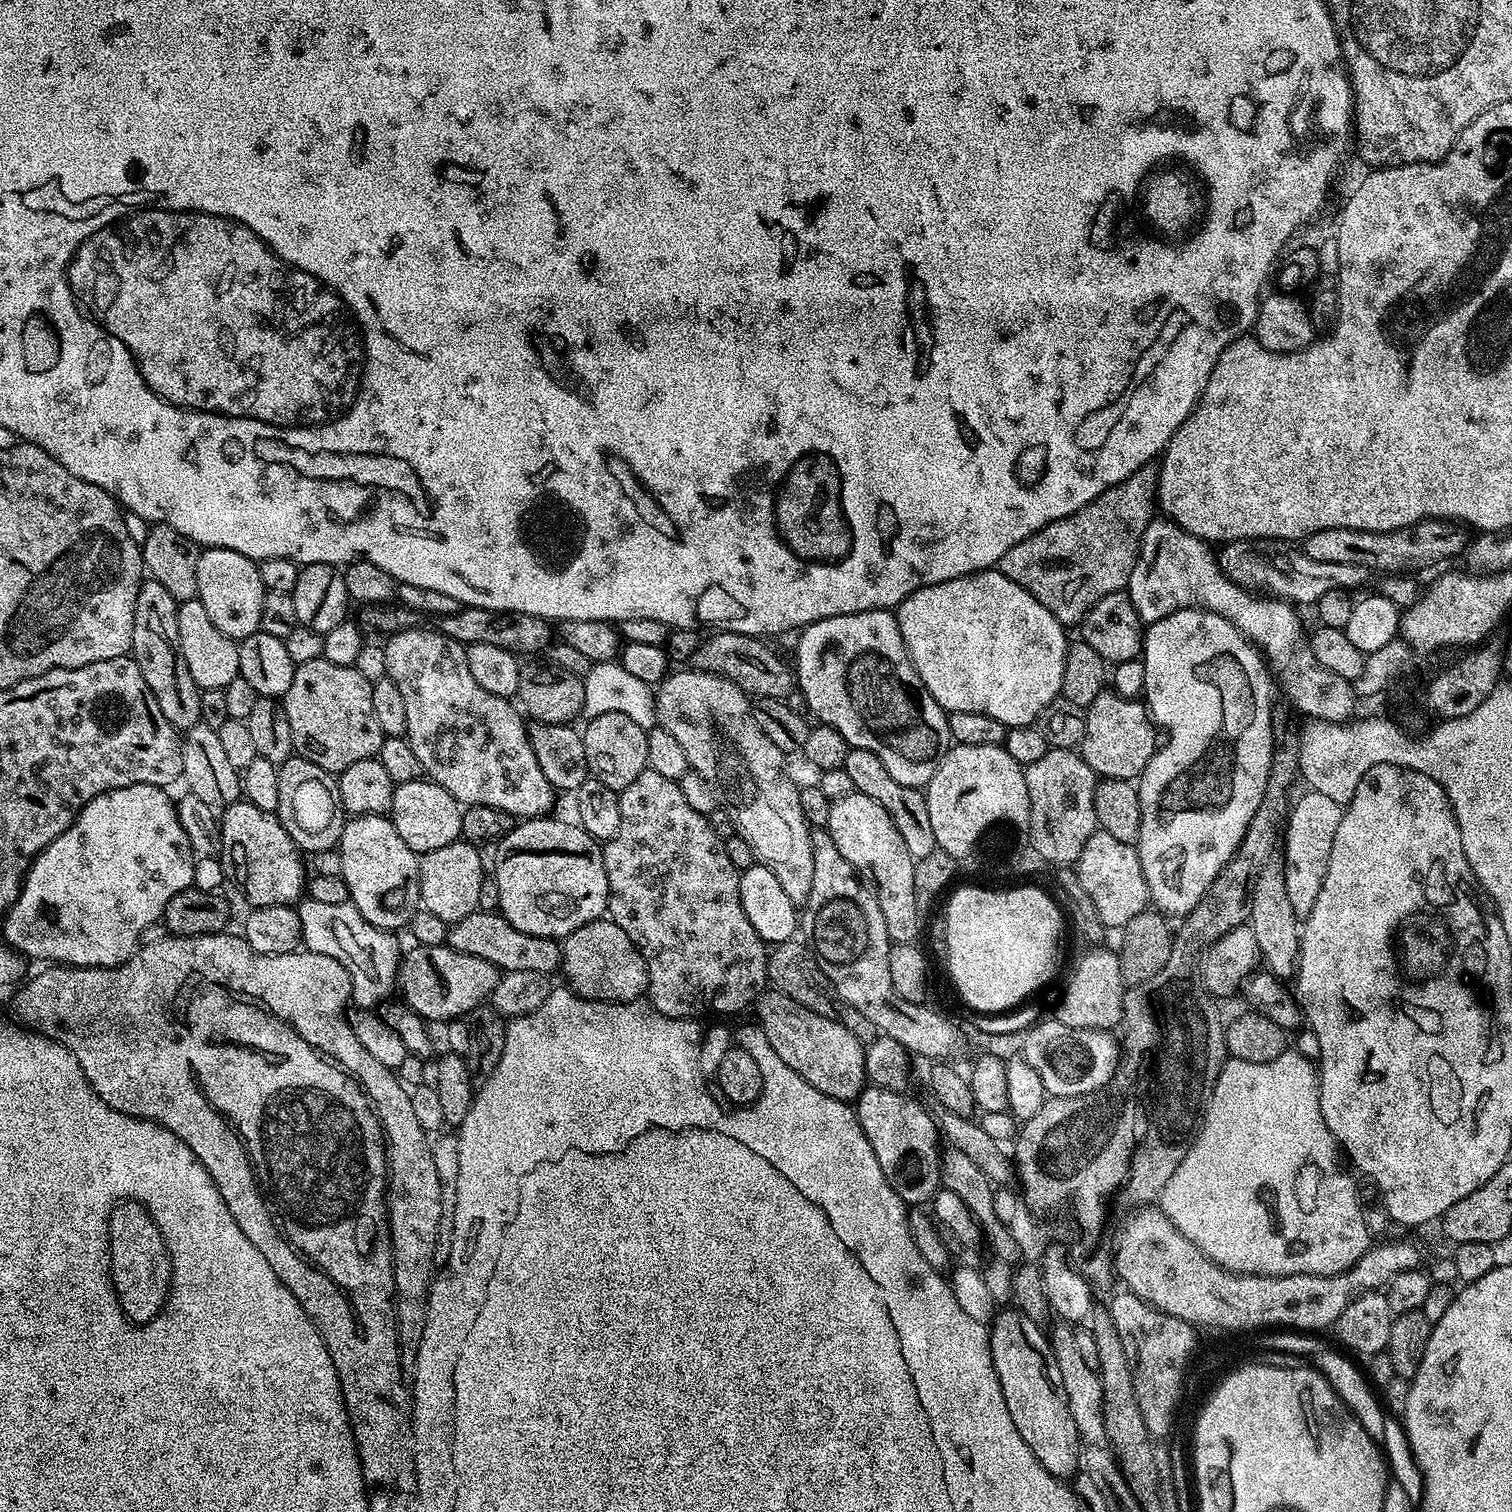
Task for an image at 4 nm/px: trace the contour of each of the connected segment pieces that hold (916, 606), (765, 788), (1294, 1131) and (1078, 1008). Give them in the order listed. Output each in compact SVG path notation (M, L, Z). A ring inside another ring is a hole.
M998 570L971 572L969 576L950 578L946 582L938 582L934 586L914 590L914 594L910 594L899 604L894 615L898 622L898 630L902 630L902 638L906 642L908 656L912 660L912 665L918 670L918 678L922 678L926 690L930 690L930 694L934 698L934 702L938 702L938 706L947 713L986 714L990 718L1002 722L1008 728L1027 728L1035 725L1042 710L1060 695L1062 670L1066 668L1066 650L1070 643L1070 636L1064 633L1067 632L1065 625L1060 624L1058 618L1054 618L1054 614L1050 614L1050 610L1046 610L1046 606L1042 606L1042 602L1038 602L1038 598L1034 598L1034 594L1022 590L1022 586L1018 586L1018 582L1006 578Z
M669 671L655 689L656 724L670 730L670 734L682 746L686 753L688 767L693 772L702 774L706 782L712 784L719 803L730 810L730 818L734 822L739 836L747 842L750 850L756 855L756 863L764 864L774 878L785 882L804 880L810 882L814 878L814 850L812 849L812 833L808 820L802 814L800 788L792 781L788 773L786 754L766 738L762 726L754 722L752 700L747 692L737 684L730 682L725 676L709 672Z
M1286 1050L1268 1064L1233 1059L1225 1063L1208 1098L1204 1119L1199 1132L1196 1133L1196 1139L1188 1147L1186 1158L1182 1158L1178 1170L1174 1170L1170 1182L1166 1182L1158 1197L1158 1207L1165 1218L1183 1236L1190 1238L1190 1242L1194 1242L1194 1246L1198 1246L1198 1250L1202 1250L1206 1258L1210 1258L1227 1272L1238 1272L1245 1276L1293 1276L1294 1274L1333 1276L1356 1265L1358 1258L1362 1258L1362 1254L1366 1254L1370 1247L1368 1224L1364 1221L1364 1212L1360 1209L1359 1198L1356 1197L1356 1184L1346 1173L1340 1172L1339 1166L1335 1164L1338 1145L1332 1139L1332 1131L1326 1126L1322 1114L1317 1065L1313 1061L1311 1064L1302 1053L1292 1051Z
M1096 946L1076 964L1068 985L1064 988L1064 997L1054 1012L1055 1019L1061 1020L1071 1028L1098 1028L1112 1030L1124 1018L1124 994L1126 985L1120 969L1120 958L1107 946Z

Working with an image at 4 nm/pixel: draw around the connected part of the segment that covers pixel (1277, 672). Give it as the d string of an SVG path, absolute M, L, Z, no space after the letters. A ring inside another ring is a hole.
M1153 518L1150 521L1126 589L1141 621L1149 625L1183 608L1207 608L1229 620L1259 648L1275 683L1284 687L1297 713L1300 711L1304 718L1345 723L1353 715L1351 712L1358 704L1358 697L1349 680L1338 678L1338 674L1316 661L1309 637L1306 632L1304 636L1304 628L1300 625L1300 616L1296 613L1299 611L1286 600L1261 598L1232 584L1220 568L1217 553L1211 550L1205 541L1182 530L1173 520Z

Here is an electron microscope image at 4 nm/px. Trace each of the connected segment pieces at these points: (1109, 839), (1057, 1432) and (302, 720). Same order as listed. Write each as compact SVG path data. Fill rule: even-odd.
M1098 830L1086 838L1086 846L1082 846L1082 854L1074 865L1074 875L1094 902L1098 917L1108 930L1123 929L1124 924L1134 918L1134 914L1142 914L1149 907L1146 878L1142 874L1142 862L1135 847L1118 842L1118 838L1110 834Z
M1005 1307L990 1321L990 1354L994 1358L994 1370L1002 1386L1006 1410L1010 1410L1010 1419L1014 1421L1022 1442L1034 1450L1034 1458L1038 1458L1051 1476L1067 1481L1076 1475L1082 1464L1080 1435L1070 1415L1070 1402L1066 1402L1066 1386L1062 1386L1062 1374L1052 1353L1052 1341L1042 1329L1039 1323L1015 1307Z
M326 659L297 664L290 690L282 697L295 755L309 760L321 773L341 774L358 763L379 757L385 734L374 718L372 683L355 666L338 666Z

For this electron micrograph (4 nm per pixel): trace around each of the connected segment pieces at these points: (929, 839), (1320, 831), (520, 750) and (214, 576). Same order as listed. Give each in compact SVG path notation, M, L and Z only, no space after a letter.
M849 748L844 759L846 774L850 774L850 782L854 782L857 792L866 794L894 818L894 826L898 826L898 834L902 834L902 842L906 842L906 850L910 850L912 859L917 861L926 858L926 854L937 851L934 829L930 823L930 809L926 807L924 792L919 788L902 786L902 782L894 782L886 766L882 766L882 758L878 754L870 754L870 750Z
M1304 790L1297 800L1295 797L1291 805L1286 827L1282 832L1282 863L1286 878L1286 898L1290 898L1290 906L1294 906L1294 914L1298 918L1307 918L1310 910L1314 910L1314 902L1318 902L1318 890L1322 890L1322 882L1326 878L1334 830L1343 817L1344 808L1338 802L1326 798L1326 794L1311 790Z
M424 627L393 632L383 641L387 676L398 686L406 705L406 739L418 762L422 762L424 776L444 787L461 806L493 807L515 818L547 817L554 790L542 775L534 750L530 750L525 717L509 697L490 694L490 690L482 690L474 682L466 662L465 645Z
M204 548L198 558L198 590L196 595L206 606L210 622L237 642L246 639L250 634L260 631L262 618L262 598L265 590L260 577L260 565L255 560L238 554L238 550L225 548Z

